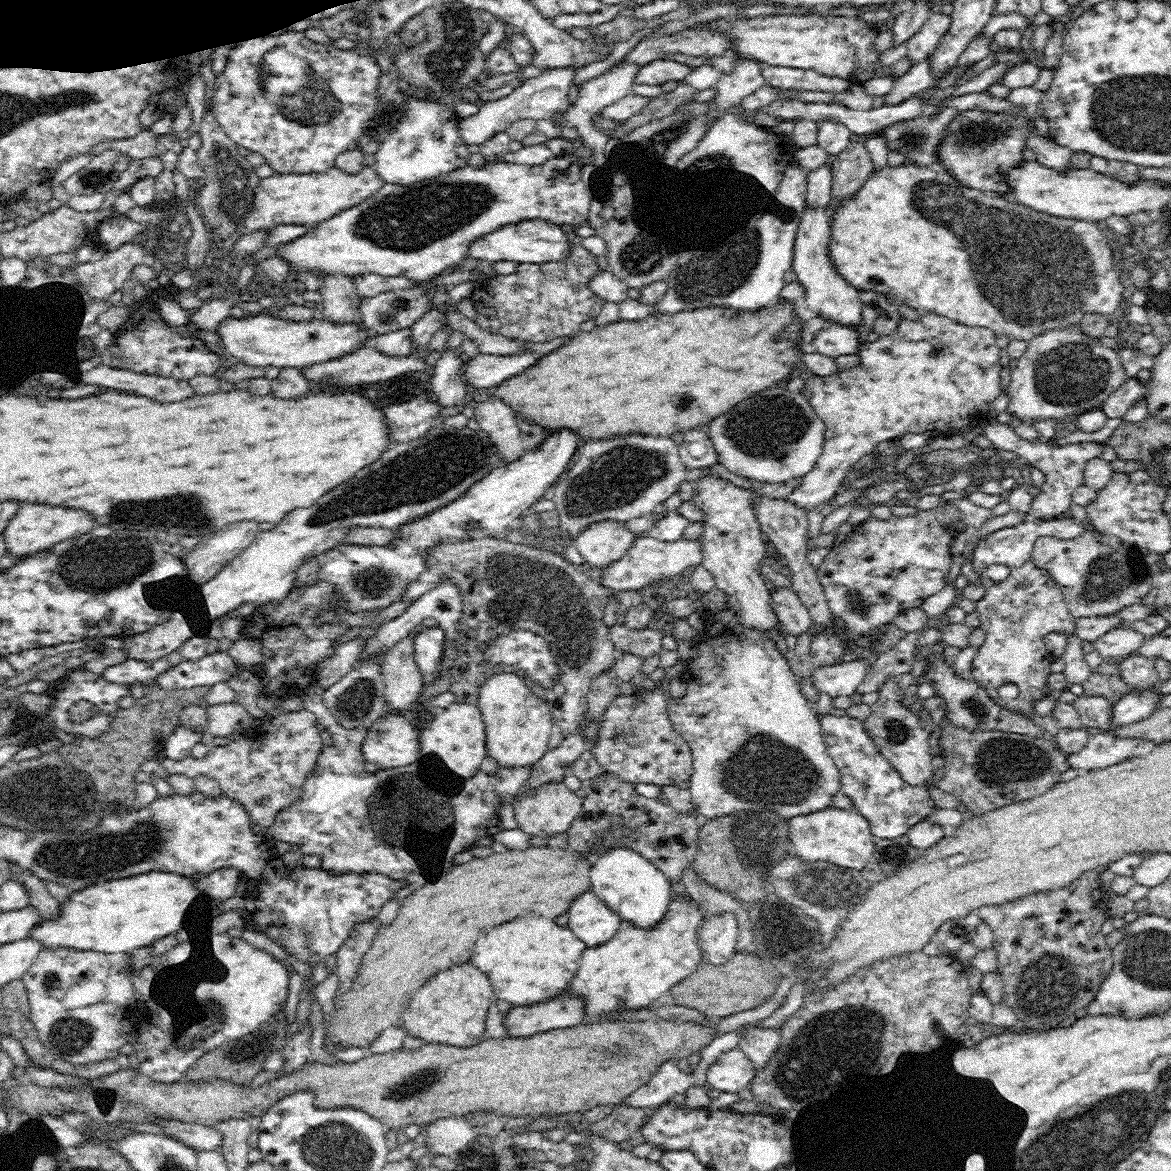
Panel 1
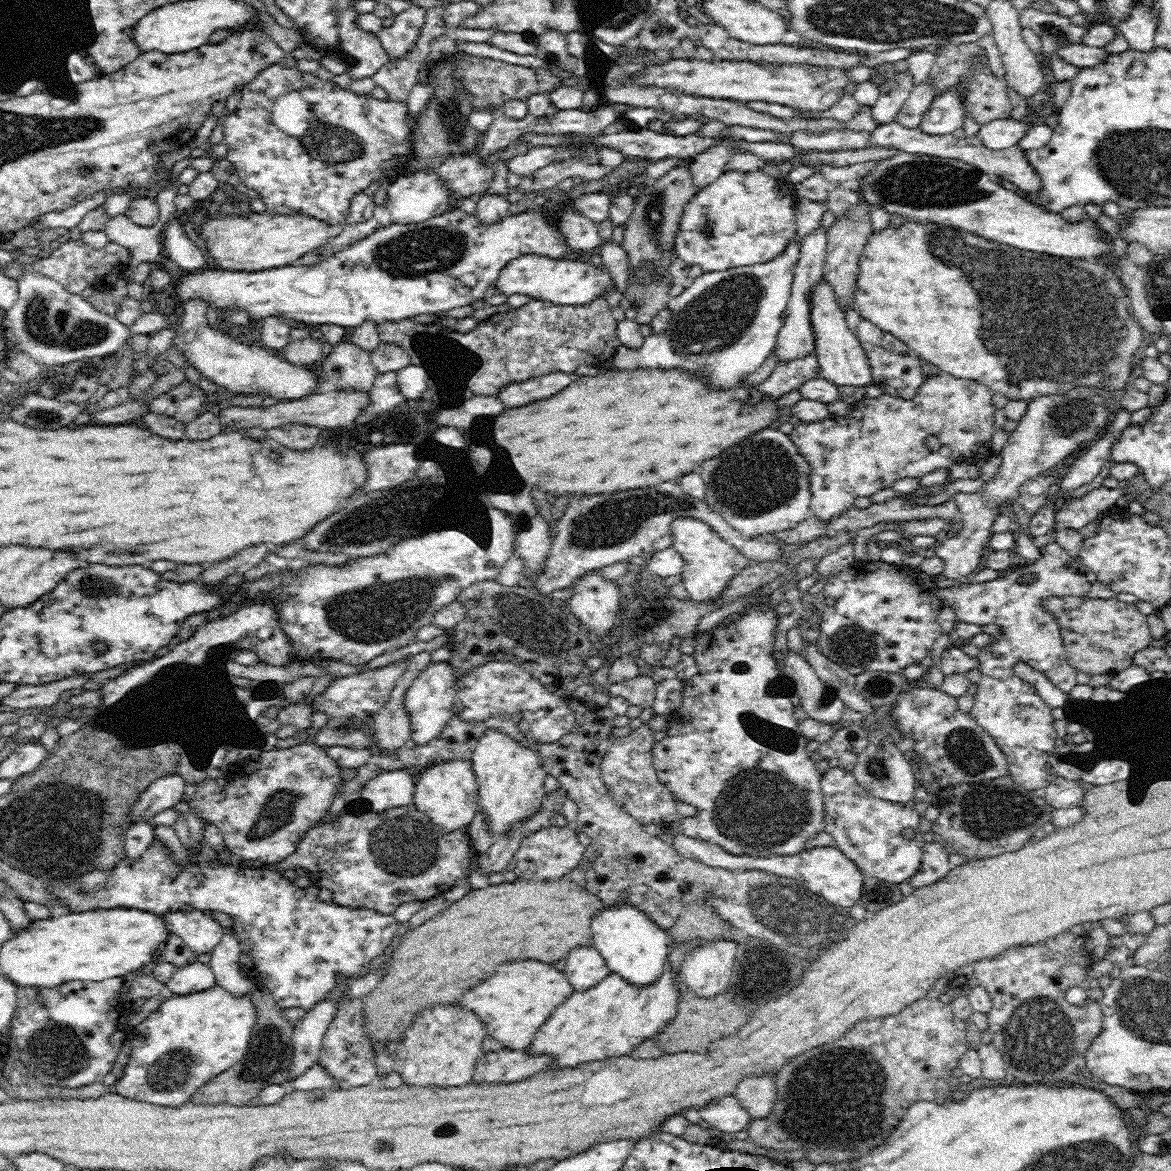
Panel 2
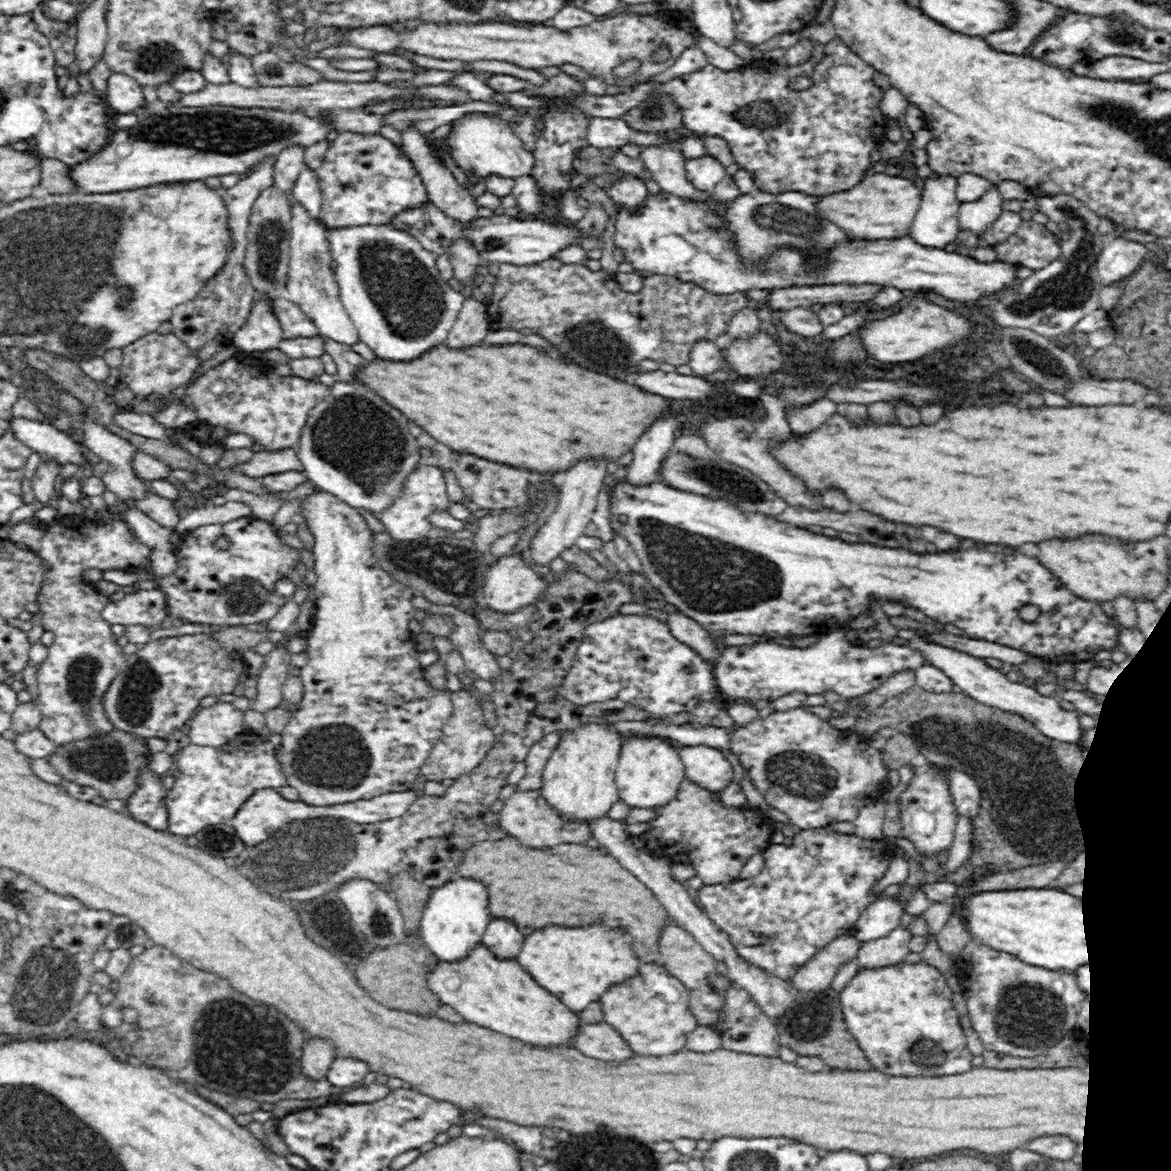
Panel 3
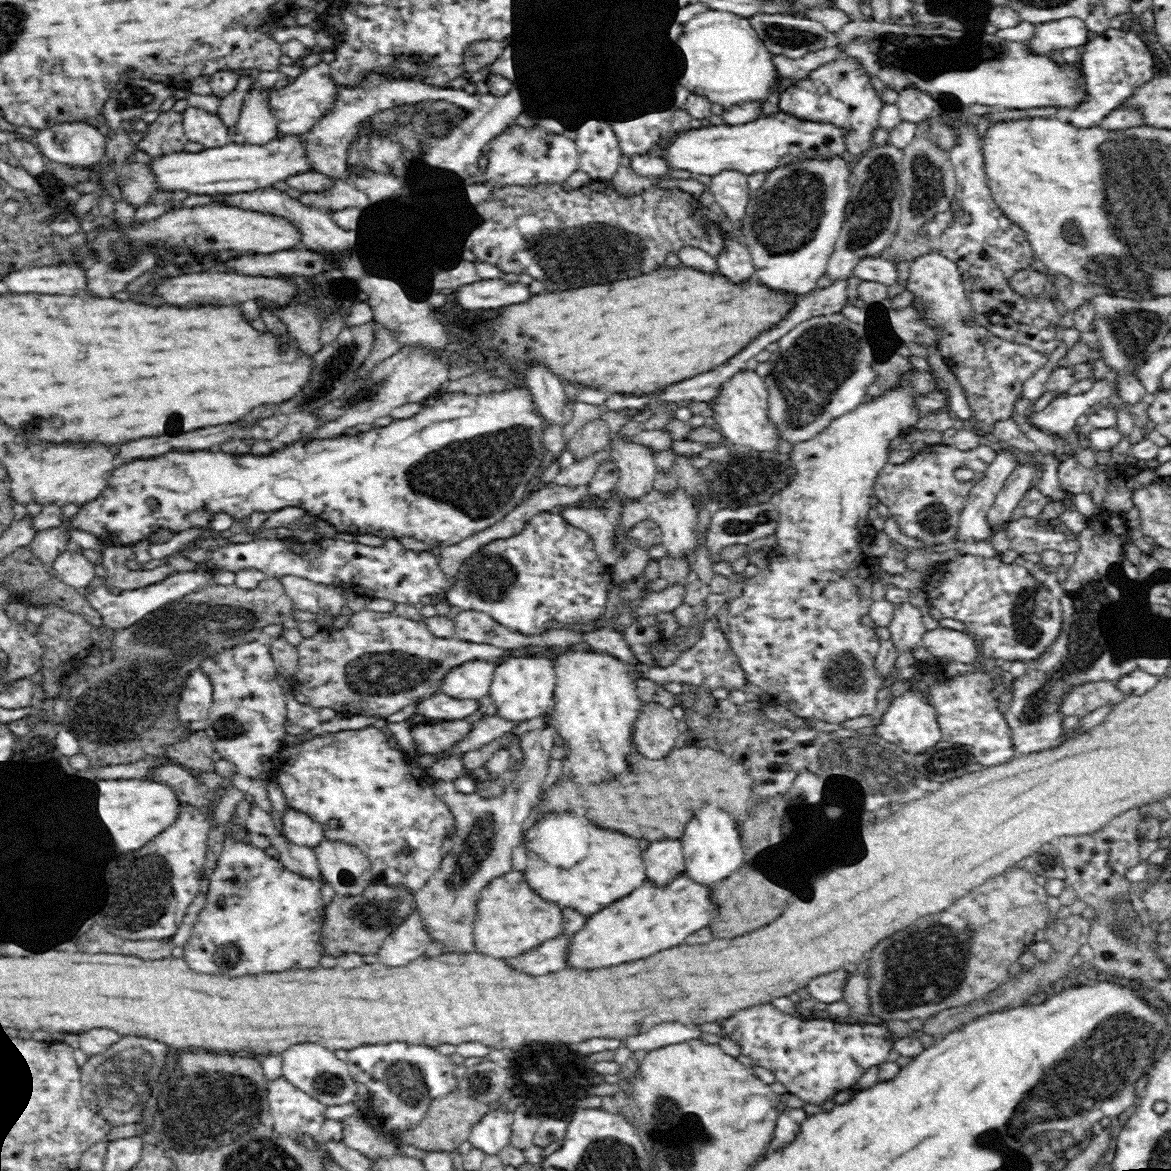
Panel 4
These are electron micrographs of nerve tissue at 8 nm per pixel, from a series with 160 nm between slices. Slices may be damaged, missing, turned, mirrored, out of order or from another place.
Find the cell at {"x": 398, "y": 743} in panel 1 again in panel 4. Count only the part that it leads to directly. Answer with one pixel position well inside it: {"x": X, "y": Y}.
{"x": 472, "y": 680}

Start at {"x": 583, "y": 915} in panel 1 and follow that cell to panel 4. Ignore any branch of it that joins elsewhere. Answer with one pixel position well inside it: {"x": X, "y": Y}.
{"x": 664, "y": 860}

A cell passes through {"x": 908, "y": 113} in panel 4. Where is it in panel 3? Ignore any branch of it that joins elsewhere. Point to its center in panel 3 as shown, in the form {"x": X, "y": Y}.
{"x": 287, "y": 166}

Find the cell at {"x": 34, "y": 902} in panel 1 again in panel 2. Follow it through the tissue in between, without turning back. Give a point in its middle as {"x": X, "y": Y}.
{"x": 4, "y": 899}

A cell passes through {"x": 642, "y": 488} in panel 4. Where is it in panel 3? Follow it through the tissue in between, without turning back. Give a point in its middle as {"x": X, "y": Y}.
{"x": 578, "y": 492}

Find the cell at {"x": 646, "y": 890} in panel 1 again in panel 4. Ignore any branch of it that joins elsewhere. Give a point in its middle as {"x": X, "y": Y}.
{"x": 712, "y": 847}

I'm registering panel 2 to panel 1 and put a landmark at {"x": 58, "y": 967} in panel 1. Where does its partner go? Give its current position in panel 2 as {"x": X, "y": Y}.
{"x": 52, "y": 998}

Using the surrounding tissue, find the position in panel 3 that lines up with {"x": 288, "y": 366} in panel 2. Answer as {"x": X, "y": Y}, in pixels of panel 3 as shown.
{"x": 815, "y": 335}

